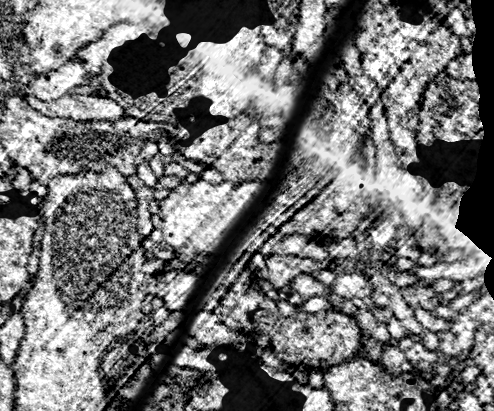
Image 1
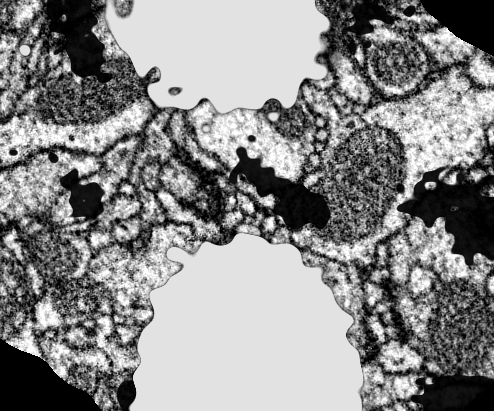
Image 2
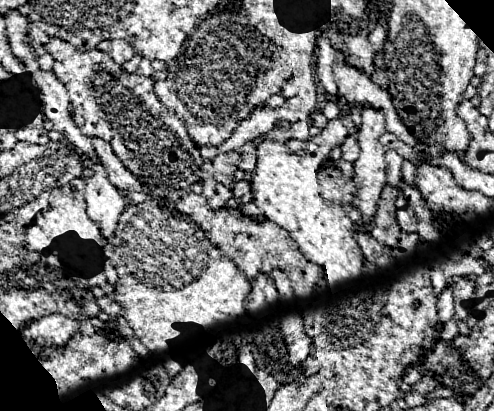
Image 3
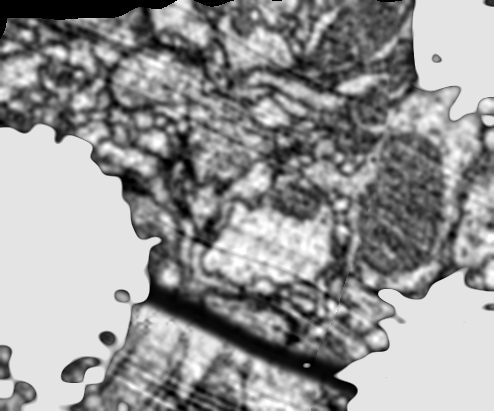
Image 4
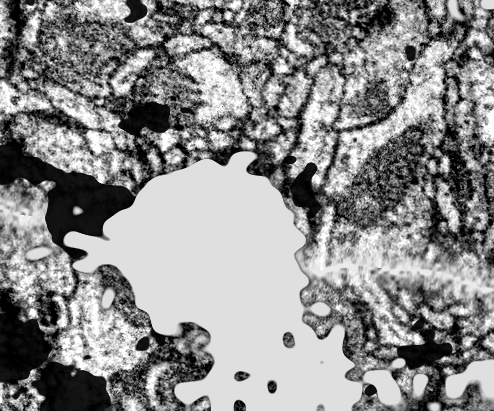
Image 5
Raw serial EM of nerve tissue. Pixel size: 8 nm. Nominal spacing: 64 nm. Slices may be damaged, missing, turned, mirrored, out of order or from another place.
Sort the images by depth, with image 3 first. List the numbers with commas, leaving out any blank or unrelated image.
3, 1, 4, 2, 5

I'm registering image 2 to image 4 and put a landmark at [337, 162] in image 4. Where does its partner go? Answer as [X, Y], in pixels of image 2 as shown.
[336, 98]

